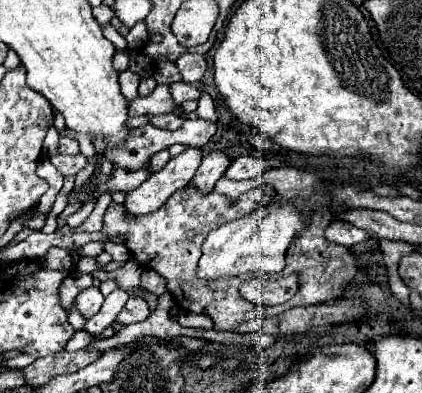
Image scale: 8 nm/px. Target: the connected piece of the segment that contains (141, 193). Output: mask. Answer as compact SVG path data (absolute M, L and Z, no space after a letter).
M186 148L186 152L182 152L180 156L170 158L162 170L158 170L142 186L126 194L124 200L126 214L144 216L158 210L168 200L170 194L190 184L194 172L200 166L200 160L202 160L200 148Z

